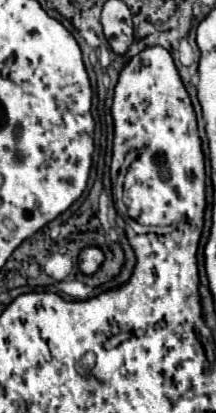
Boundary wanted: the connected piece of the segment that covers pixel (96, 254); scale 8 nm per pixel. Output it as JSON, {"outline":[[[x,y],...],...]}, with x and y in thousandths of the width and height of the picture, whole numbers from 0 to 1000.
{"outline":[[[394,600],[366,620],[366,644],[394,663],[431,663],[477,634],[477,610],[458,600]]]}

